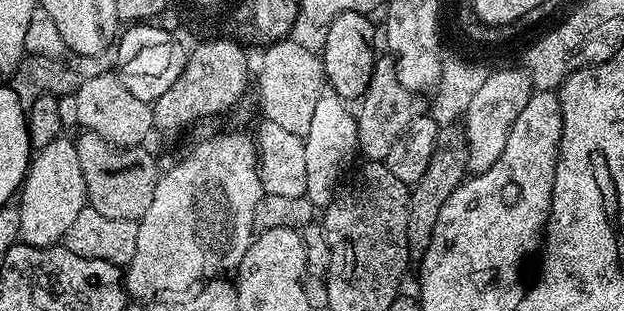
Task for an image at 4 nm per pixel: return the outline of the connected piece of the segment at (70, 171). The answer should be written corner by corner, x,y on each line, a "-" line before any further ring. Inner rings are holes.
70,138
49,141
49,145
34,152
17,195
17,206
21,213
22,242
34,247
53,247
63,240
77,213
88,206
81,161
77,161
77,149

